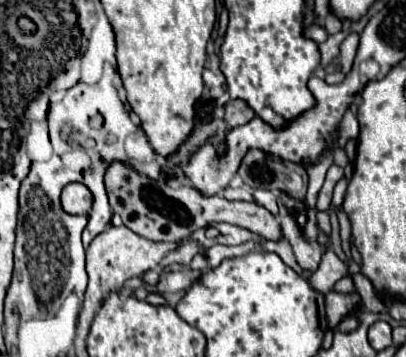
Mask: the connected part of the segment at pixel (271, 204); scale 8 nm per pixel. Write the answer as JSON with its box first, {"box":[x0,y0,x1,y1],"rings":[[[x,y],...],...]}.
{"box":[254,189,278,215],"rings":[[[256,189],[256,191],[254,191],[254,201],[256,201],[258,205],[266,207],[272,215],[278,213],[278,201],[276,201],[276,195],[274,195],[272,191],[268,191],[268,189]]]}

